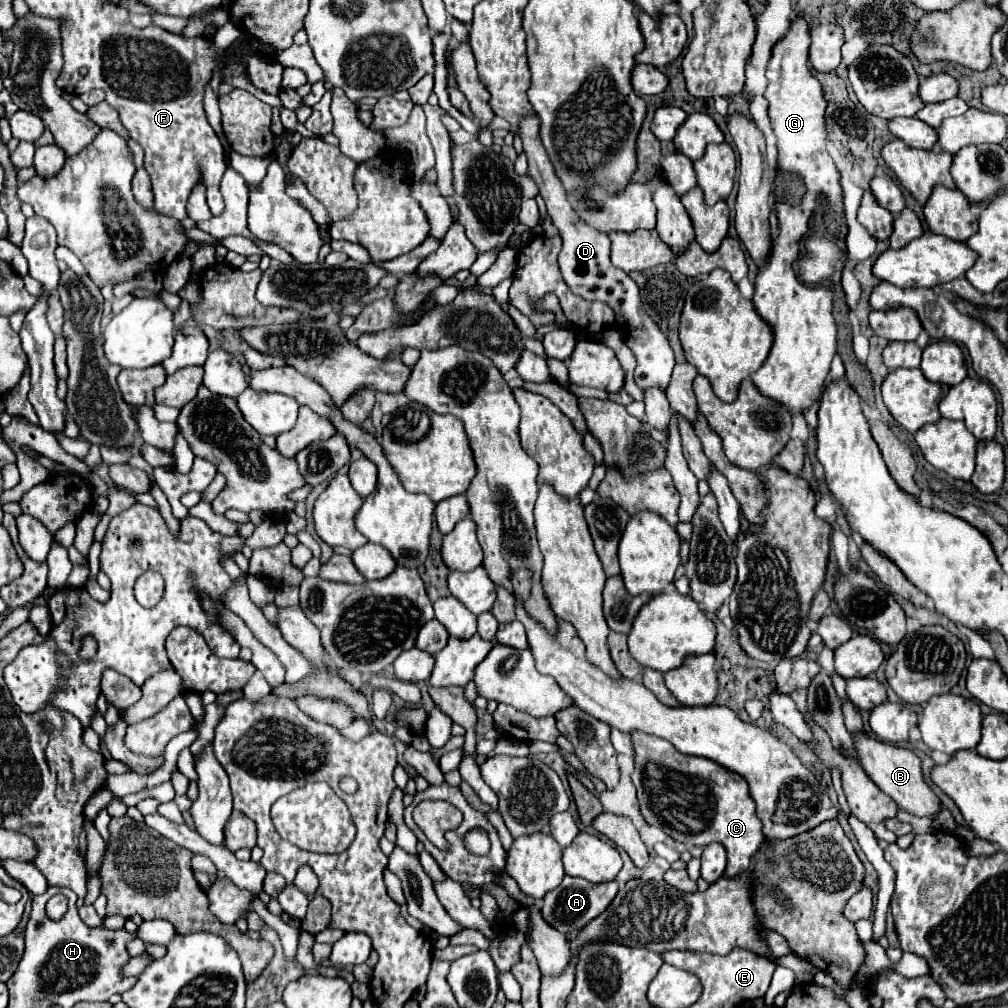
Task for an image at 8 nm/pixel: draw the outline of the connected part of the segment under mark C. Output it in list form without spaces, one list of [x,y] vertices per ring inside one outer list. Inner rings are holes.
[[[633,731],[633,743],[633,783],[645,821],[685,845],[721,843],[727,849],[727,877],[751,869],[751,859],[763,841],[763,831],[747,781],[711,759],[681,755],[669,741],[659,741],[645,733]]]

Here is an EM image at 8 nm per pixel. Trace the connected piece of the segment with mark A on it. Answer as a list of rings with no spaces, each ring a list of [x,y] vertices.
[[[565,875],[563,883],[543,897],[541,913],[543,913],[545,921],[549,921],[549,925],[553,925],[557,931],[569,935],[569,933],[583,929],[585,923],[589,923],[593,917],[603,913],[603,909],[607,909],[609,901],[613,901],[615,895],[617,895],[617,881],[607,881],[607,883],[595,885],[595,883],[583,881],[579,877]]]

